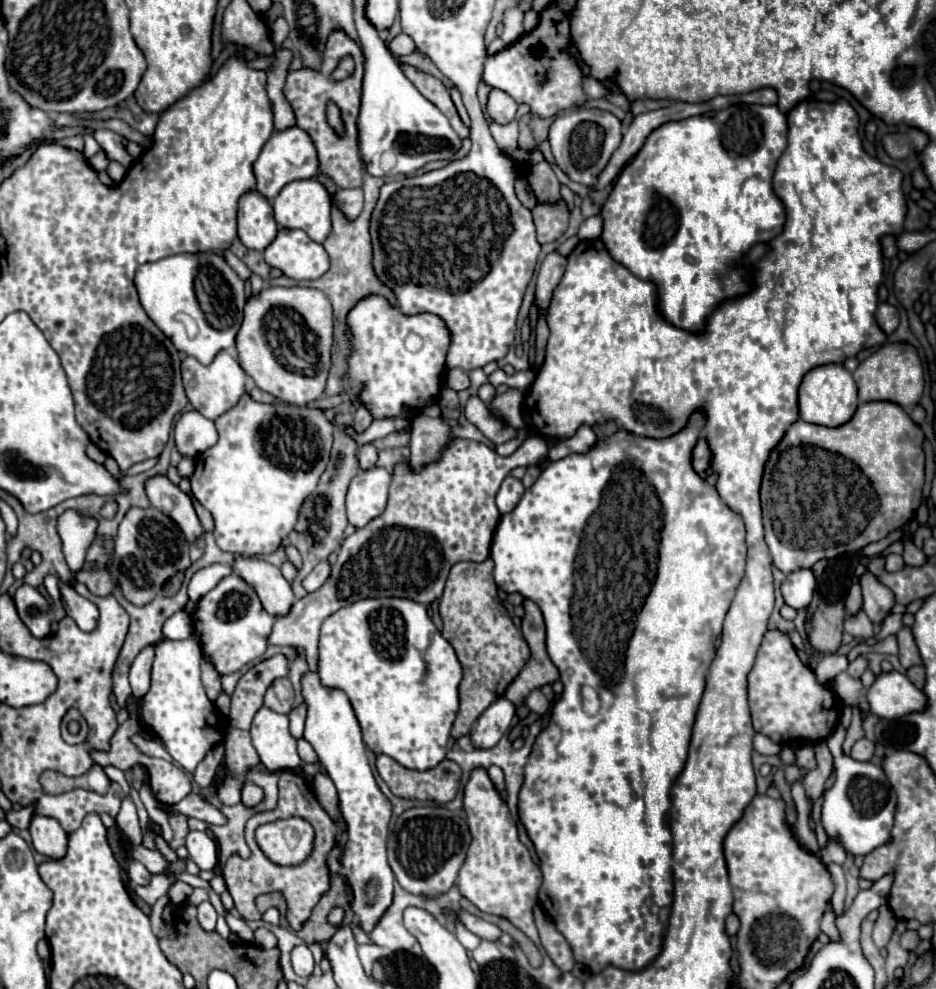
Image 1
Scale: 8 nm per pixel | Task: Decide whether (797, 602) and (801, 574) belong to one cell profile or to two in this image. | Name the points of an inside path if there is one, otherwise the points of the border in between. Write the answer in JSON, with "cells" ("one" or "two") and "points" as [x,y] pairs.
{"cells":"one","points":[[800,588]]}

